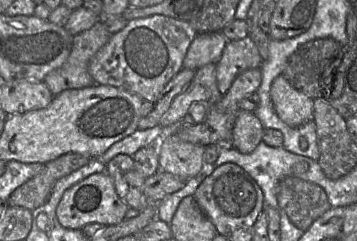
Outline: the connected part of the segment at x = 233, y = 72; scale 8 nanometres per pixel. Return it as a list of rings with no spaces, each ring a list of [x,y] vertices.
[[[248,36],[228,41],[216,64],[219,92],[224,95],[238,75],[248,69],[261,68],[262,63],[256,45]]]

